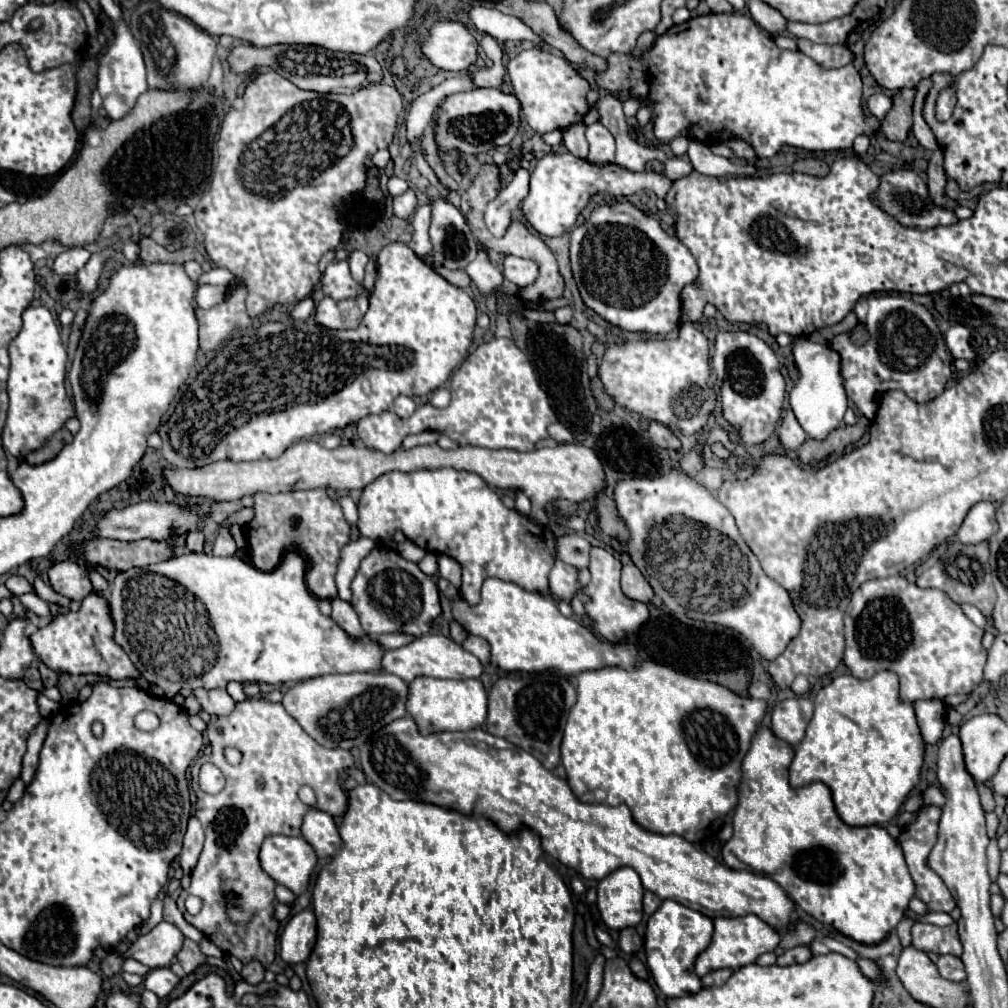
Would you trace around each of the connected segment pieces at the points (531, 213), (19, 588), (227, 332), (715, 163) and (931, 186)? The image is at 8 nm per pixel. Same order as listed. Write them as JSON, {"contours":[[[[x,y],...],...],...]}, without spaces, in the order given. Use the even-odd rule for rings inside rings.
{"contours":[[[[547,154],[543,156],[535,170],[531,172],[529,194],[523,200],[523,214],[527,222],[541,234],[541,236],[561,236],[575,226],[579,212],[587,206],[593,194],[607,192],[615,196],[631,196],[637,192],[651,192],[657,198],[665,198],[671,188],[671,180],[665,174],[655,172],[629,172],[615,164],[597,166],[587,160],[575,158],[573,154]]],[[[17,574],[9,576],[7,582],[5,582],[5,586],[7,586],[7,590],[9,590],[13,596],[21,596],[21,594],[33,592],[33,586],[31,586],[23,576],[17,576]]],[[[233,286],[231,294],[209,310],[195,308],[199,320],[199,348],[203,352],[221,348],[235,330],[253,328],[253,320],[245,312],[245,286]]],[[[691,140],[689,144],[689,160],[693,164],[693,168],[701,174],[707,174],[707,176],[749,176],[753,174],[757,168],[747,164],[747,162],[741,162],[741,160],[727,160],[723,156],[715,156],[707,144],[701,144],[697,140]]],[[[935,150],[929,156],[929,168],[927,168],[927,190],[931,200],[937,206],[947,206],[951,200],[945,196],[945,172],[943,172],[943,152]]]]}

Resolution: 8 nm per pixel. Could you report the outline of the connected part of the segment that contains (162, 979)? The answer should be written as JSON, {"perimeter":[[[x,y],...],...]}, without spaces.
{"perimeter":[[[155,968],[145,978],[145,988],[155,992],[159,998],[165,998],[177,984],[179,978],[169,968]]]}

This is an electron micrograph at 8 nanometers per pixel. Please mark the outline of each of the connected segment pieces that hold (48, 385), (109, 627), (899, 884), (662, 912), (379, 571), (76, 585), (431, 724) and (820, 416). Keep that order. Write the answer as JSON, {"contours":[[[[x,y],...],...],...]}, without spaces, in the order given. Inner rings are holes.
{"contours":[[[[27,308],[23,312],[23,328],[9,344],[9,376],[7,394],[9,405],[7,424],[1,434],[3,448],[13,454],[17,460],[33,450],[39,450],[47,440],[65,426],[69,418],[75,416],[75,408],[65,392],[65,364],[67,350],[61,342],[57,324],[47,308]]],[[[95,590],[81,602],[81,608],[77,612],[63,612],[59,614],[49,626],[39,628],[35,634],[29,636],[31,646],[39,660],[63,674],[105,674],[113,680],[123,678],[139,678],[141,672],[135,668],[135,664],[129,660],[125,650],[113,640],[115,626],[111,620],[109,602],[97,594]],[[99,642],[99,648],[97,648]]],[[[759,728],[743,760],[743,780],[739,786],[739,804],[733,814],[733,836],[723,846],[723,862],[733,870],[745,866],[753,872],[771,876],[795,900],[799,908],[815,920],[833,926],[837,932],[861,944],[881,942],[903,918],[909,900],[915,896],[915,884],[909,876],[901,846],[881,826],[853,828],[839,820],[831,790],[821,784],[803,788],[789,786],[789,764],[793,748],[777,742],[769,728]]],[[[665,900],[659,910],[647,920],[645,930],[645,956],[651,976],[657,988],[667,998],[687,996],[701,990],[701,980],[693,972],[693,960],[705,946],[709,946],[709,938],[713,934],[713,920],[695,912],[675,900]]],[[[377,546],[361,562],[353,582],[351,582],[351,604],[357,610],[361,628],[369,636],[381,634],[413,634],[425,636],[431,628],[431,622],[441,614],[439,590],[433,578],[423,574],[417,564],[405,560],[395,550]]],[[[63,560],[63,562],[55,562],[49,570],[47,570],[51,588],[63,596],[67,596],[69,600],[81,602],[91,590],[91,582],[85,574],[85,570],[79,566],[79,562],[75,560]]],[[[419,676],[409,684],[407,712],[415,720],[421,734],[457,732],[479,728],[487,718],[487,692],[475,678],[471,680],[437,680]]],[[[807,338],[793,340],[793,358],[799,368],[799,382],[789,394],[791,410],[809,438],[825,440],[827,434],[843,422],[847,410],[847,394],[841,386],[841,358],[837,358],[837,352],[831,346]]]]}

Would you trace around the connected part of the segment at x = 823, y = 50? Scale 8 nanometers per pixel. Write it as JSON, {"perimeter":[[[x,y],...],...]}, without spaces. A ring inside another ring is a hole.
{"perimeter":[[[799,38],[797,44],[799,44],[799,50],[809,58],[813,58],[821,68],[839,68],[853,62],[853,54],[849,52],[847,46],[841,46],[841,44],[835,44],[835,46],[815,44],[805,38]]]}

